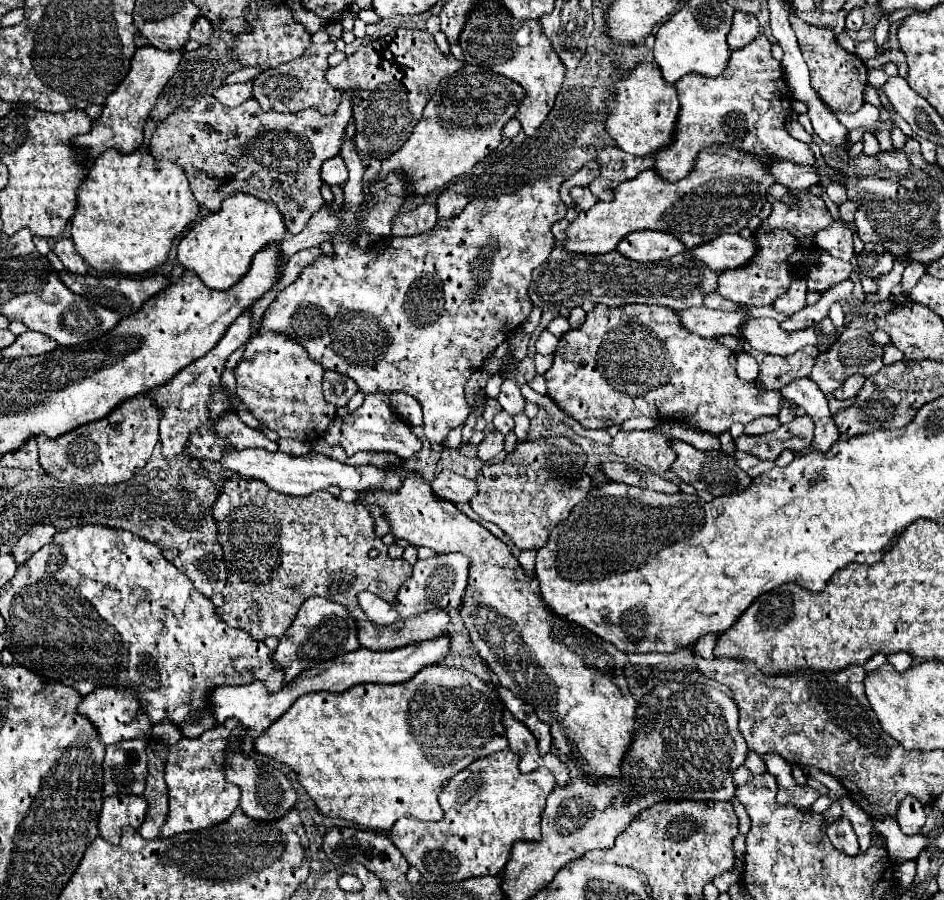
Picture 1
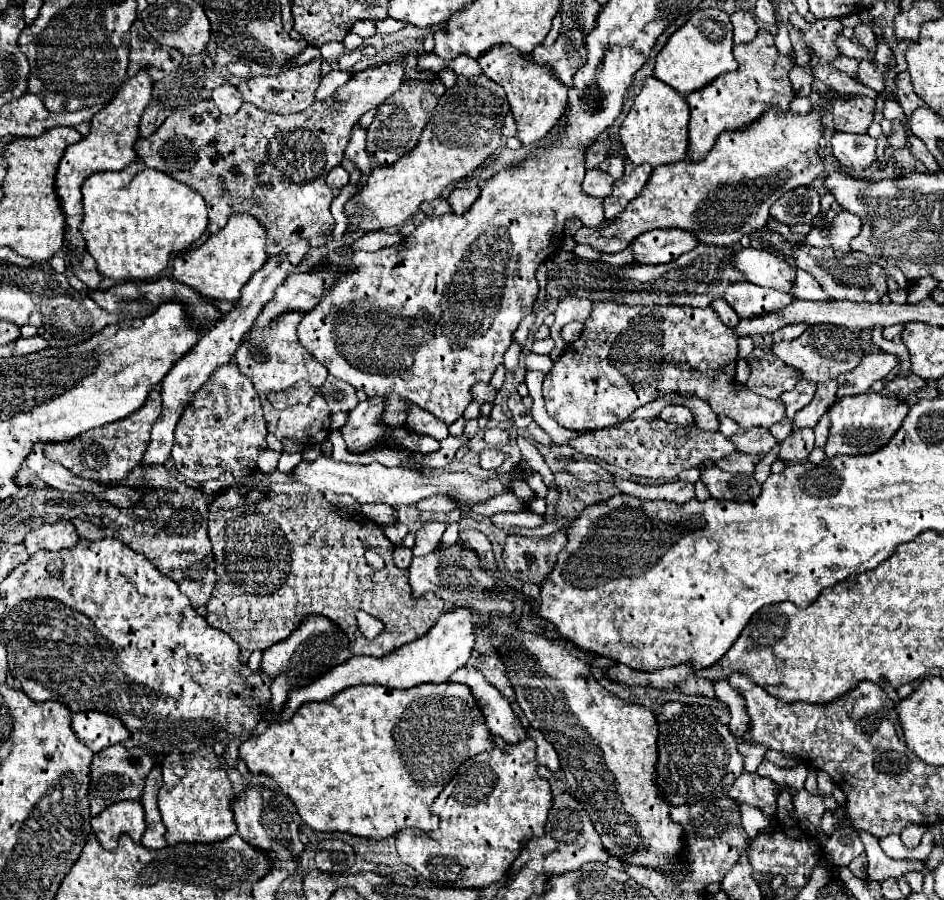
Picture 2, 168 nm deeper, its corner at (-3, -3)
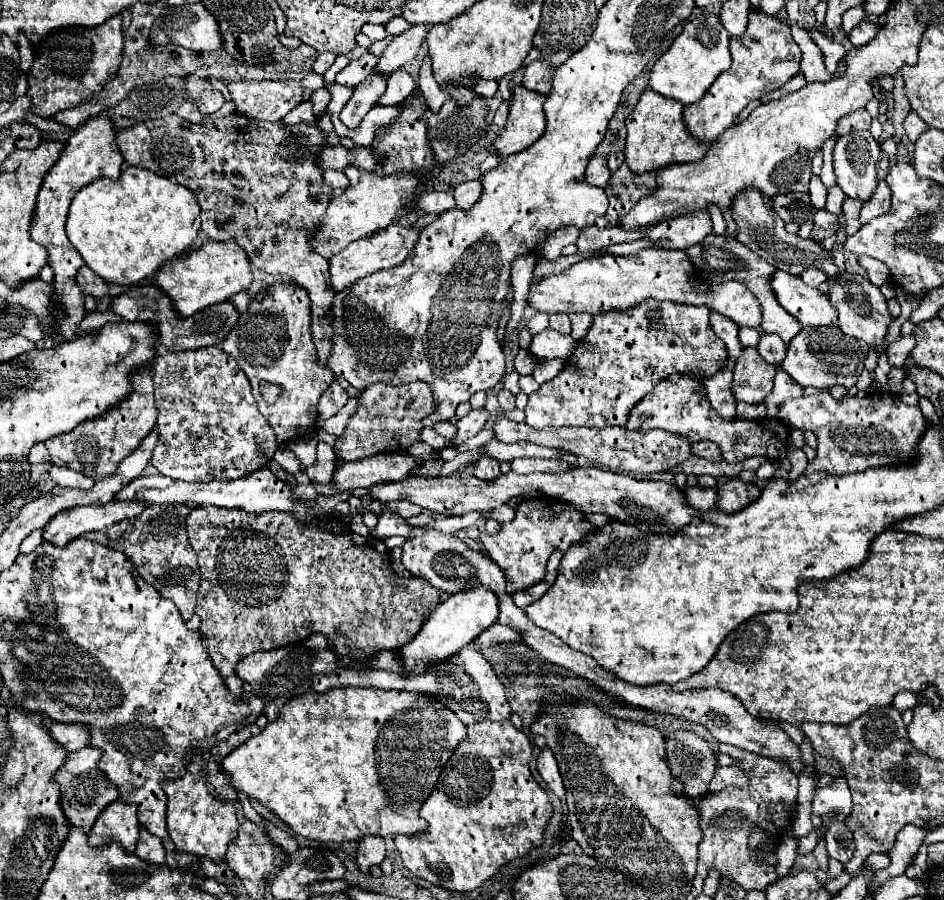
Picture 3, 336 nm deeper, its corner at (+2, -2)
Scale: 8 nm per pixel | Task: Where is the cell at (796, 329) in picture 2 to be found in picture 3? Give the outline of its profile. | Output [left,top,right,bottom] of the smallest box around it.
[757,334,787,366]

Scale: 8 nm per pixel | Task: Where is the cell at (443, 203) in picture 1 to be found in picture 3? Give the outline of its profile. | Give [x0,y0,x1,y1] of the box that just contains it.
[453,180,483,210]

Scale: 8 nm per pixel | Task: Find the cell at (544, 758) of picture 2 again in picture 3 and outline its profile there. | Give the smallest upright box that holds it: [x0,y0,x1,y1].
[537,748,565,798]

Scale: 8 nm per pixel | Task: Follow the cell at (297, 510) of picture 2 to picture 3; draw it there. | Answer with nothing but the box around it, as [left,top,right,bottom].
[187,506,439,686]

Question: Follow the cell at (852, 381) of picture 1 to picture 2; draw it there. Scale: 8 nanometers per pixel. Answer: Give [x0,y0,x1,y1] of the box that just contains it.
[838,353,896,399]

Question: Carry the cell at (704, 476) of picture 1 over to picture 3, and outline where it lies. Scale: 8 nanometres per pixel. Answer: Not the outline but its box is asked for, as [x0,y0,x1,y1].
[717,478,761,514]

